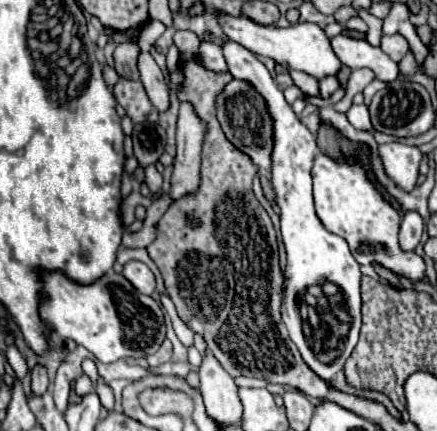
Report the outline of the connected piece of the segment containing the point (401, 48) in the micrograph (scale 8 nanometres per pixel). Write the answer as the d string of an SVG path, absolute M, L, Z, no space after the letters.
M394 34L394 36L382 36L382 46L380 46L394 62L400 62L400 58L408 52L408 42L404 36Z

